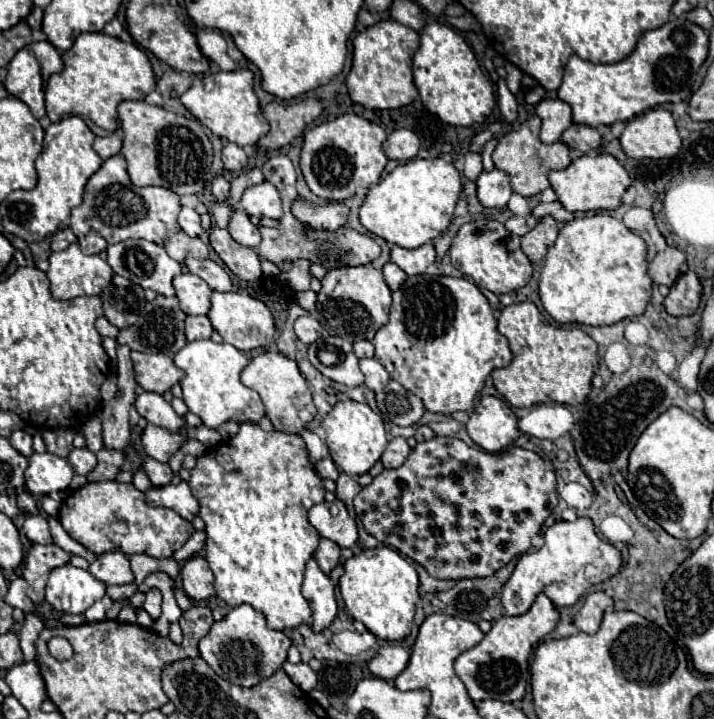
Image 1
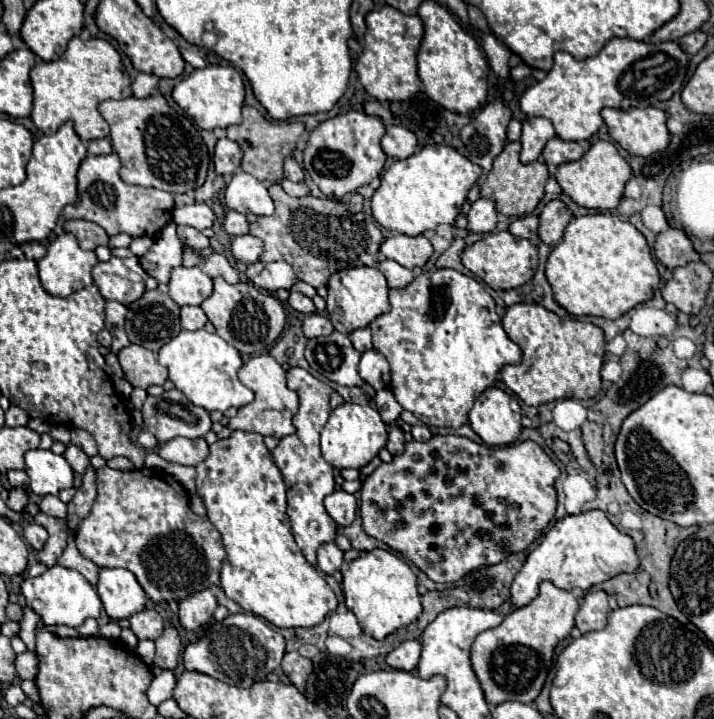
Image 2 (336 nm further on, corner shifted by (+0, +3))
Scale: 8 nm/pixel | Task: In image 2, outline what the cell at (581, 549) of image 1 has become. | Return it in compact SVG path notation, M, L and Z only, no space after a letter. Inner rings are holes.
M586 511L578 515L566 515L554 523L554 527L544 535L540 545L528 555L520 573L514 577L510 593L514 609L528 605L536 595L542 581L552 581L560 589L582 589L604 583L620 573L634 573L640 559L634 549L630 535L616 529L616 525L606 517L604 511Z

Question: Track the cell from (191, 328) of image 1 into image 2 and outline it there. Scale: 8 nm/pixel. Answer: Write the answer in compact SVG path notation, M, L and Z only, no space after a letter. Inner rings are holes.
M186 305L186 307L182 307L180 309L180 323L182 323L182 329L190 329L190 331L194 331L194 329L202 329L204 325L206 325L206 315L204 315L204 311L200 309L200 307L190 307L190 305Z

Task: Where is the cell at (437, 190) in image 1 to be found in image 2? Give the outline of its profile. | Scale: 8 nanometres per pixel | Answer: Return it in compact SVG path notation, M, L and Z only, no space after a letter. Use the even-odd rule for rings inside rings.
M426 145L408 159L394 161L386 175L382 175L382 185L372 197L374 219L386 229L410 237L436 229L442 223L452 225L480 173L480 165L468 161L454 147Z

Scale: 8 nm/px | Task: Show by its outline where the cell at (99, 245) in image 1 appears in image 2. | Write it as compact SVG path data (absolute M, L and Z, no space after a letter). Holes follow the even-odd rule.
M66 221L64 231L72 233L78 239L78 245L88 251L94 251L98 245L108 245L110 241L108 233L90 221Z

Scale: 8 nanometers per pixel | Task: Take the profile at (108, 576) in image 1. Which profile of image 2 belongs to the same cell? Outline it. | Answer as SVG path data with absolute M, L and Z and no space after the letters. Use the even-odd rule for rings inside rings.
M100 569L96 591L98 591L100 601L104 605L104 611L108 613L108 617L112 621L130 619L134 613L144 611L146 609L146 603L148 603L148 597L146 597L144 589L138 585L136 577L128 569Z

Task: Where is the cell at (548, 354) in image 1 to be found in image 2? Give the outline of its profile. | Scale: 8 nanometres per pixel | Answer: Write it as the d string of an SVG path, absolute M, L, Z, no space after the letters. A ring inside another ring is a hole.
M516 303L502 317L508 337L522 349L522 363L502 367L502 379L526 405L538 407L556 399L592 399L600 391L604 331L592 323L558 317L540 303Z

